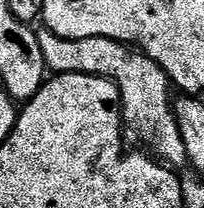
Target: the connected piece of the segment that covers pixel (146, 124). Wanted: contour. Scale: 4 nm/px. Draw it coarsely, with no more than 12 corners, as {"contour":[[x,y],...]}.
{"contour":[[38,35],[48,71],[110,78],[123,121],[172,168],[188,165],[172,83],[108,38]]}

